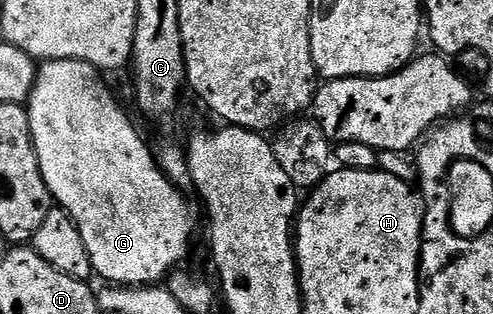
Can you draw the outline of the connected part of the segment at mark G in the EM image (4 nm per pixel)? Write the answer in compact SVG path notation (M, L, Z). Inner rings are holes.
M44 60L38 65L35 85L25 105L27 117L31 123L31 137L35 143L35 153L39 159L43 180L47 183L48 190L51 191L52 201L71 217L81 234L81 242L85 242L85 250L89 252L91 259L92 273L96 277L100 276L103 282L111 286L155 286L168 273L182 265L179 263L186 258L187 251L191 248L191 208L187 205L186 198L179 193L182 191L172 184L170 178L160 168L153 148L151 152L150 146L143 141L142 134L135 129L134 122L127 117L126 110L115 101L114 94L107 89L106 82L99 76L102 76L100 69L93 67L89 62L80 60Z

